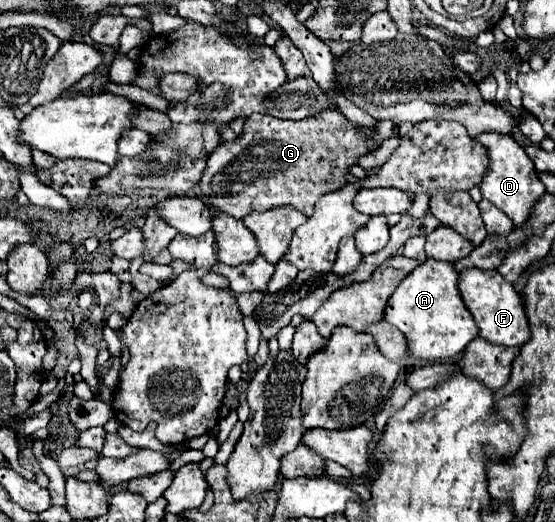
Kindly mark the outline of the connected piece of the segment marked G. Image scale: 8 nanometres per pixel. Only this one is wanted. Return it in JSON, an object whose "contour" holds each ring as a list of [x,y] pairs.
{"contour":[[[326,110],[314,118],[306,118],[298,122],[278,120],[268,114],[252,114],[244,122],[244,130],[242,134],[236,136],[236,140],[222,142],[208,156],[208,166],[200,178],[200,194],[208,206],[214,206],[216,210],[226,212],[234,218],[244,218],[252,210],[268,210],[274,206],[294,206],[310,216],[314,212],[316,200],[322,194],[340,188],[346,180],[346,174],[350,172],[350,166],[358,164],[360,156],[368,154],[372,148],[378,148],[384,140],[396,134],[398,128],[392,122],[384,120],[376,124],[376,128],[372,130],[372,138],[366,140],[360,134],[360,128],[344,120],[344,114],[336,110]]]}

